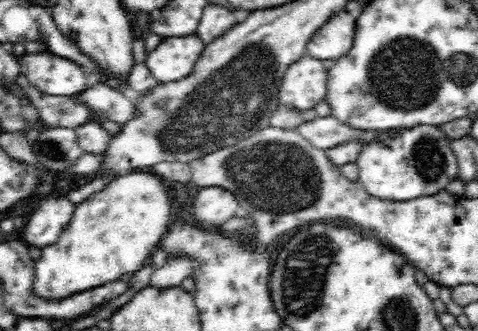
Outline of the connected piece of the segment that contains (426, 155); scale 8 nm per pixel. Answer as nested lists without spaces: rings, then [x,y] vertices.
[[[412,126],[392,136],[381,133],[365,145],[357,158],[358,181],[369,195],[390,202],[433,195],[448,187],[457,175],[457,158],[451,143],[437,126]]]

